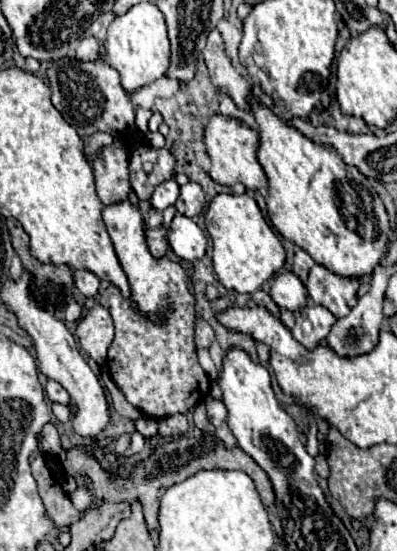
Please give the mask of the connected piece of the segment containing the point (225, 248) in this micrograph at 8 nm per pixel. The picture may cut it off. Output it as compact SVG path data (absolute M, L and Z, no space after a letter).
M216 195L206 211L206 229L214 243L214 273L218 281L236 293L254 293L286 261L286 251L278 235L262 217L260 207L250 195Z

